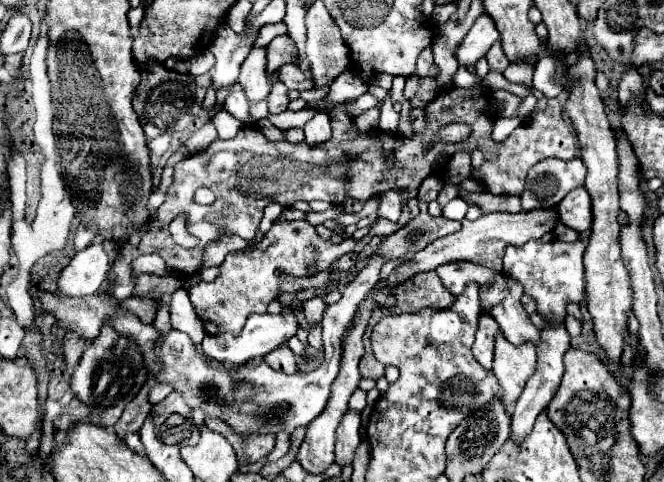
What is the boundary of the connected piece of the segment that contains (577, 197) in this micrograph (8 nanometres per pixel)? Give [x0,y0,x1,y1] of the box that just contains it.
[556,187,592,233]

